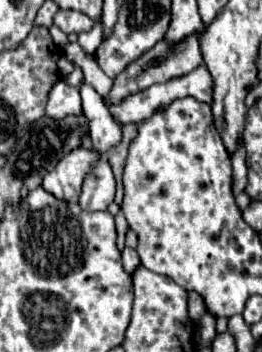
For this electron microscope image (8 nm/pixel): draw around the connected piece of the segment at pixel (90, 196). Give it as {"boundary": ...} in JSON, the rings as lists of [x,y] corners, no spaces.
{"boundary":[[[101,158],[97,166],[85,176],[79,206],[85,212],[107,210],[115,198],[115,176],[107,158]]]}

